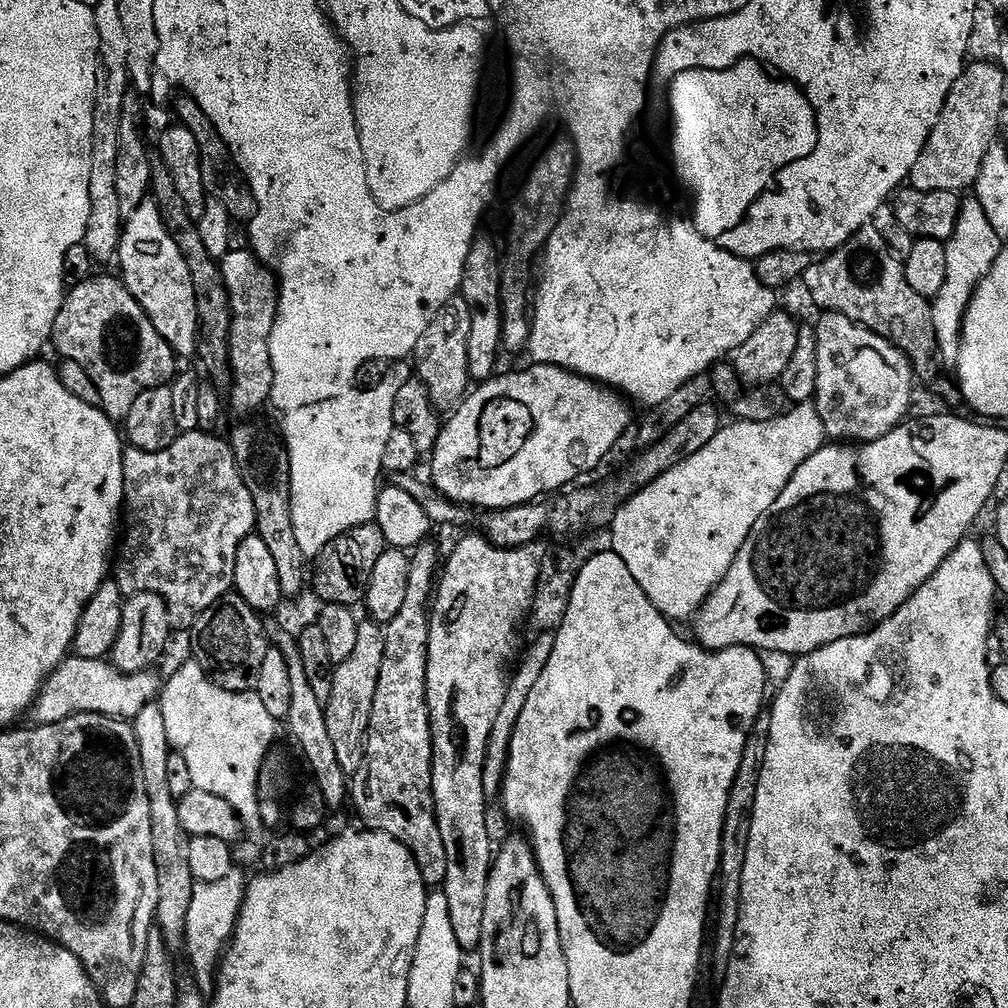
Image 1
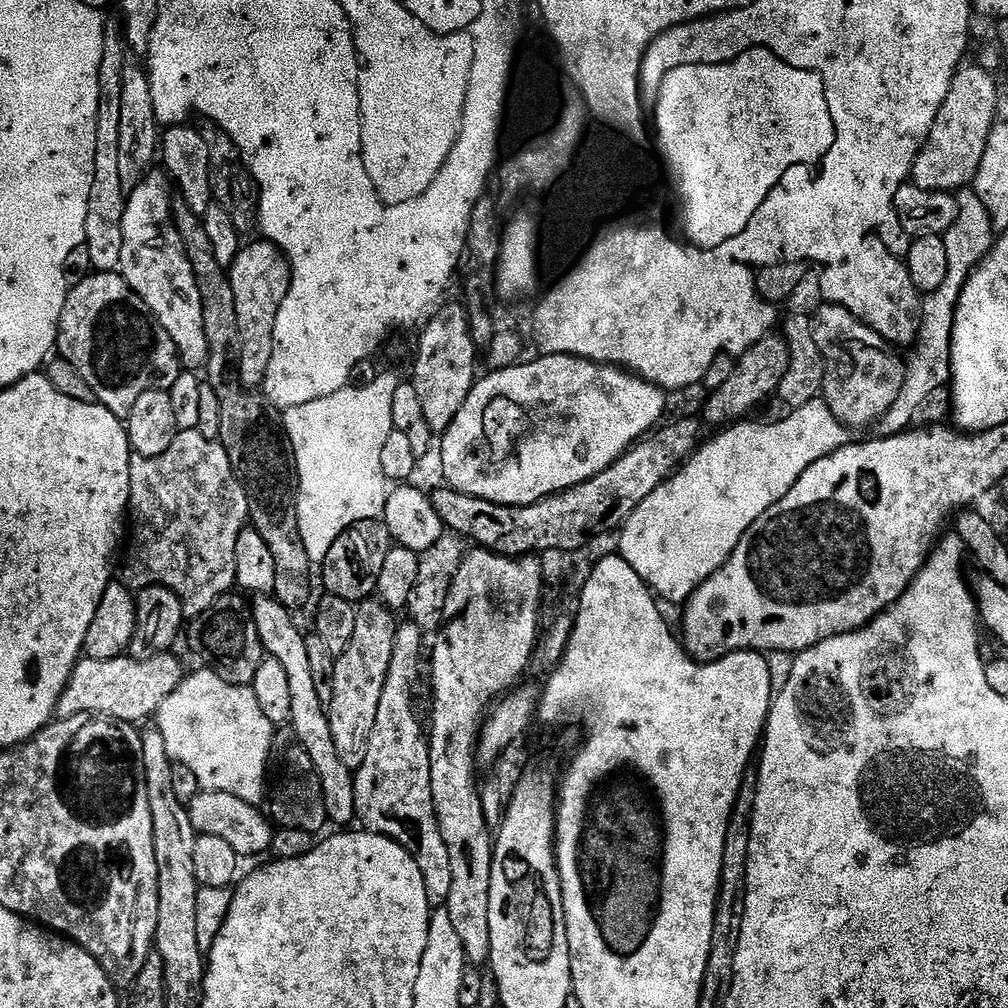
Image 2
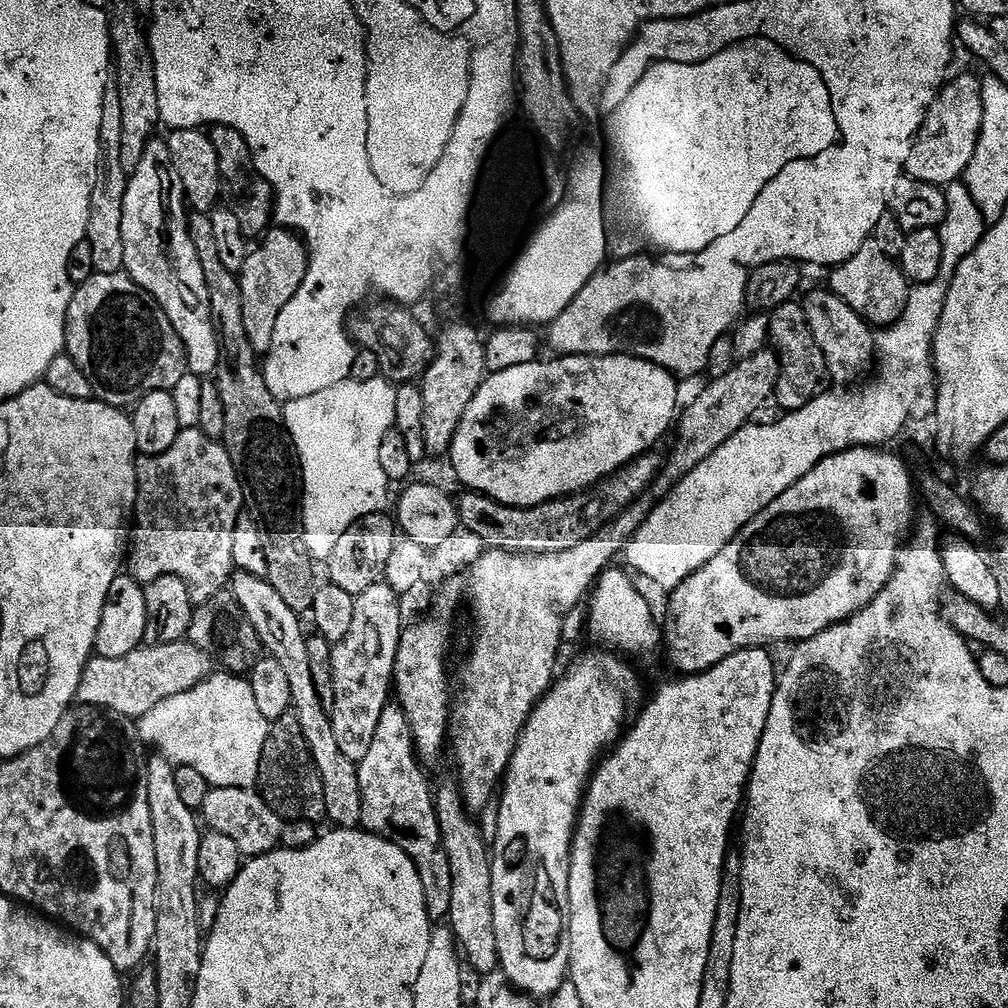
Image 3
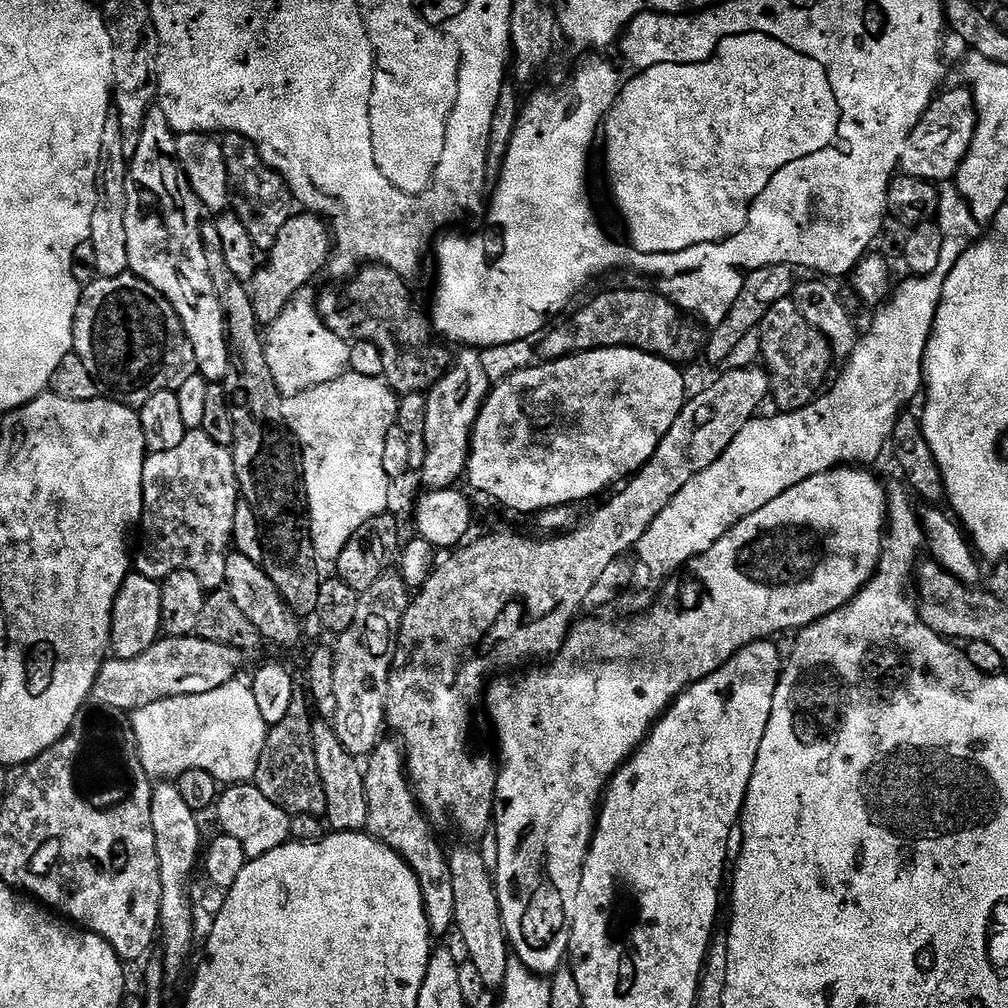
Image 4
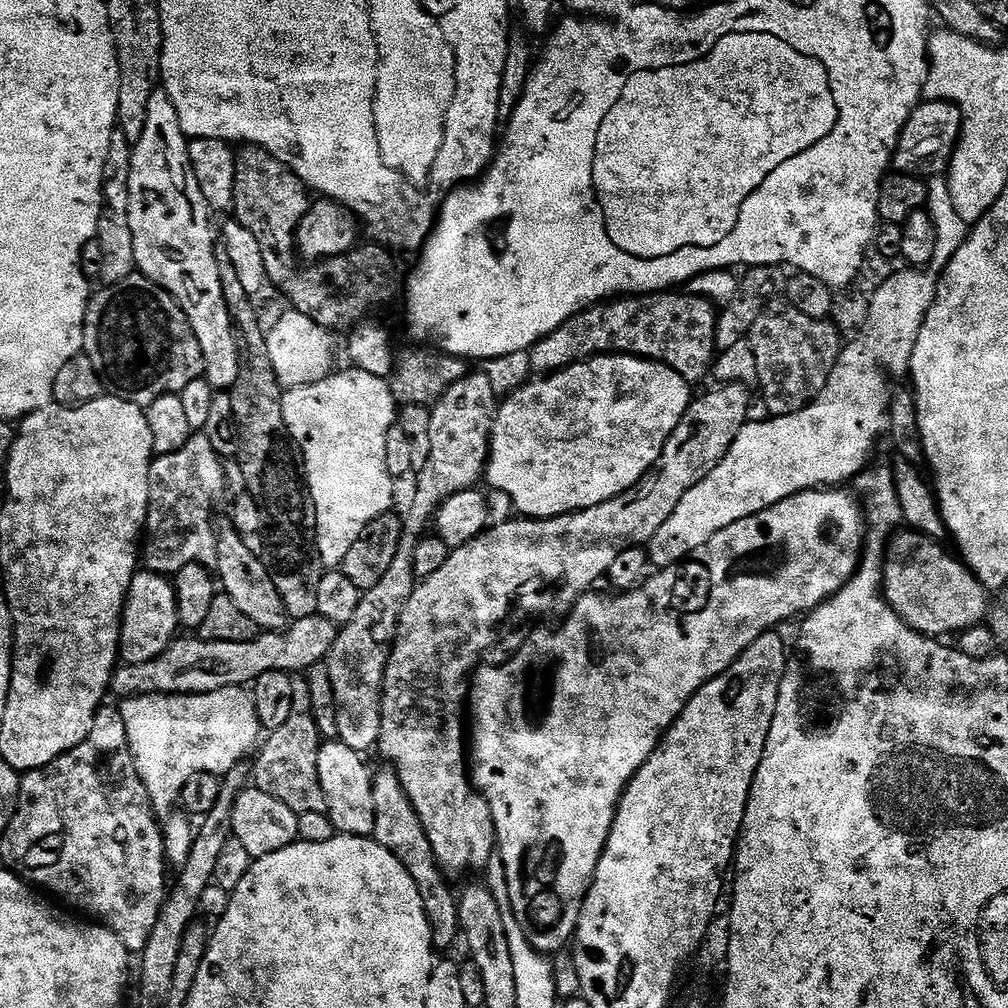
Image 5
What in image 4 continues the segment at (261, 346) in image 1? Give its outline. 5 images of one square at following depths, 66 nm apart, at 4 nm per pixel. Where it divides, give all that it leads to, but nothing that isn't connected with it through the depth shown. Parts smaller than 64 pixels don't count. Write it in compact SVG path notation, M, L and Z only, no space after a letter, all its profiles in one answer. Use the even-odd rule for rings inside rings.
M305 211L291 216L286 226L278 230L278 238L266 254L268 265L265 268L264 265L257 267L250 281L252 306L257 323L261 326L273 324L286 305L297 299L303 293L300 291L319 272L325 271L333 243L329 225L321 217Z

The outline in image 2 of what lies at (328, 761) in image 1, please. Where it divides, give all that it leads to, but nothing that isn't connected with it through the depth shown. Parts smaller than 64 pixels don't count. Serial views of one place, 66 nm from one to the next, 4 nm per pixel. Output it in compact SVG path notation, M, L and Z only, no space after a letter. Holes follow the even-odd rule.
M260 594L251 601L254 626L258 626L258 638L262 638L265 653L277 660L287 675L290 685L290 727L295 740L310 754L314 770L322 782L322 798L326 798L326 814L333 825L348 826L356 820L354 806L354 772L338 758L338 746L334 746L334 734L330 731L328 710L318 698L314 687L314 673L310 671L310 658L306 655L308 636L300 633L298 625L292 621L293 613L285 608L275 595Z

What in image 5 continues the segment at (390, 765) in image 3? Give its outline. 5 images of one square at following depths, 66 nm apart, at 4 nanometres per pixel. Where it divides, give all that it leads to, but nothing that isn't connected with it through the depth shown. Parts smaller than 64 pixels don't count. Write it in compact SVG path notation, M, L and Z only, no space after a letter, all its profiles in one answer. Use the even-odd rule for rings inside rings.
M384 766L380 773L377 771L373 775L372 789L374 790L374 830L371 839L386 846L386 850L390 850L390 854L394 854L394 858L398 858L398 862L402 862L402 866L406 866L410 878L414 878L414 886L418 886L418 894L422 894L422 906L426 910L426 918L430 922L430 930L432 931L433 949L448 948L455 940L458 940L460 932L460 906L457 893L455 891L452 893L451 886L447 884L449 881L446 879L444 869L434 858L430 838L426 838L426 830L422 830L422 822L418 822L418 816L414 814L414 806L406 798L406 792L402 790L398 774L393 772L391 767Z

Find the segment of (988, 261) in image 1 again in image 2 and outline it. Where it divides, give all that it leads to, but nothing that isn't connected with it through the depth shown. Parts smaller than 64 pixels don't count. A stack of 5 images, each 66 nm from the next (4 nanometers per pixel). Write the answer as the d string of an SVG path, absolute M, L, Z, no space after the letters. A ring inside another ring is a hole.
M972 190L957 191L955 197L958 218L954 218L954 226L950 226L950 230L943 235L948 263L946 279L942 281L942 286L938 286L938 290L927 293L923 297L920 305L922 327L918 333L918 343L911 349L913 352L908 356L908 364L906 360L902 368L904 387L892 401L892 407L879 421L880 436L899 436L901 432L911 429L916 411L927 402L928 395L935 390L936 380L944 385L949 383L952 329L956 327L956 307L963 297L964 287L971 281L973 271L980 267L981 260L985 259L994 248L992 219L986 206L982 206L982 198L978 198Z

